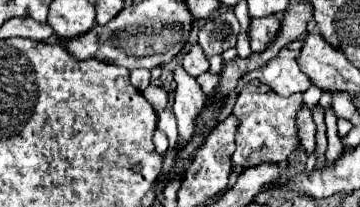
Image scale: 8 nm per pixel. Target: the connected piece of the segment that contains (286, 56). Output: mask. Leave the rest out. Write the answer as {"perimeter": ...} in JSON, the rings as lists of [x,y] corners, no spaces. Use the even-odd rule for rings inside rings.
{"perimeter":[[[283,48],[265,66],[261,66],[259,70],[253,70],[247,76],[243,76],[243,80],[247,84],[247,82],[257,78],[281,96],[291,96],[295,92],[305,92],[311,86],[311,80],[299,70],[295,58],[299,58],[299,52]]]}

